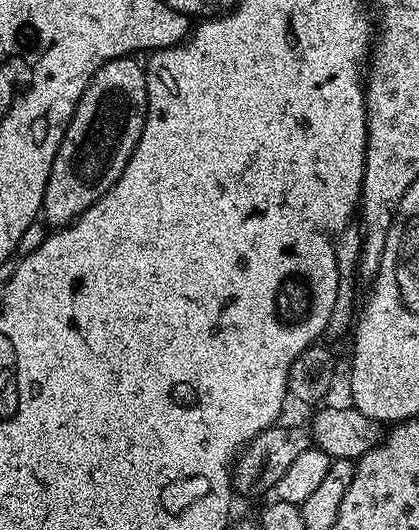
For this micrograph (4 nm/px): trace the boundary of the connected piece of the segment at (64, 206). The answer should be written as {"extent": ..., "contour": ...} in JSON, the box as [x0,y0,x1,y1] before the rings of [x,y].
{"extent":[41,58,148,229],"contour":[[[137,58],[113,59],[103,65],[84,89],[72,121],[52,161],[41,214],[51,228],[61,229],[79,219],[124,173],[144,129],[148,84]]]}

